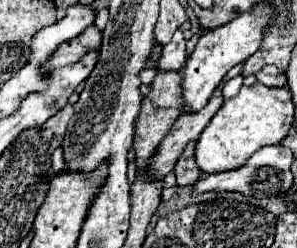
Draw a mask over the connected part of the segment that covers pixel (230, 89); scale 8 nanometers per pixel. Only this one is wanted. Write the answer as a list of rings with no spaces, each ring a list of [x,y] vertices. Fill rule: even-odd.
[[[238,75],[238,77],[234,77],[234,79],[230,79],[230,81],[226,81],[226,85],[222,87],[222,93],[224,93],[224,97],[234,97],[234,95],[238,95],[238,91],[240,91],[240,87],[242,87],[242,75]]]

